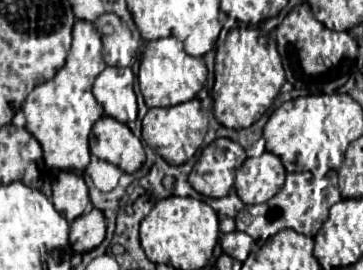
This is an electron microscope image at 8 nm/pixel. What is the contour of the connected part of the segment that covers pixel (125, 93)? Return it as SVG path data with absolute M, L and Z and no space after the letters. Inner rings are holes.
M105 68L93 84L93 96L103 106L105 114L119 122L137 118L137 98L133 92L131 68Z

